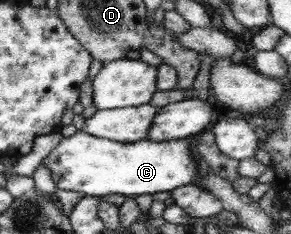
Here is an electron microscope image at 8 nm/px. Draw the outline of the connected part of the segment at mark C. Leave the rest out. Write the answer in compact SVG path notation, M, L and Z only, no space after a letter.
M78 130L70 137L62 136L56 149L45 157L42 164L51 171L59 189L78 191L92 197L118 193L126 198L135 198L138 195L172 192L184 185L198 183L201 162L194 151L194 138L191 137L120 143Z

